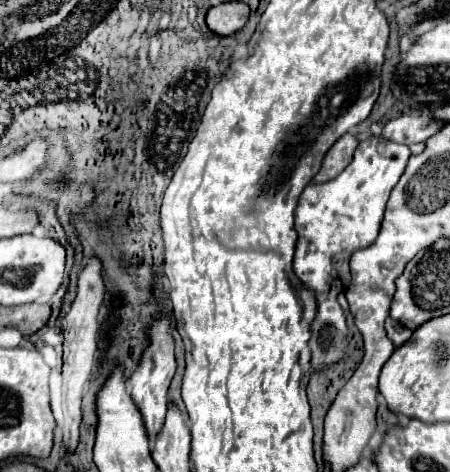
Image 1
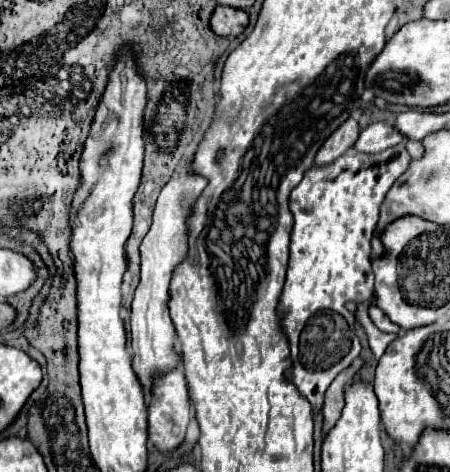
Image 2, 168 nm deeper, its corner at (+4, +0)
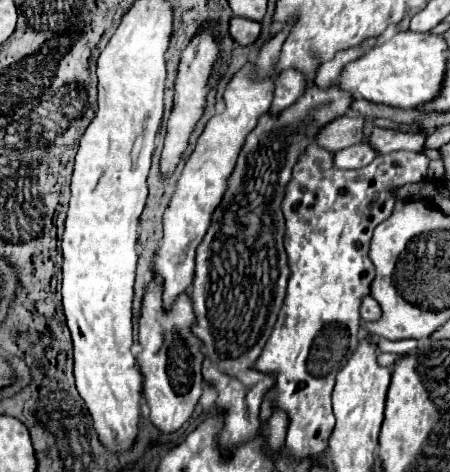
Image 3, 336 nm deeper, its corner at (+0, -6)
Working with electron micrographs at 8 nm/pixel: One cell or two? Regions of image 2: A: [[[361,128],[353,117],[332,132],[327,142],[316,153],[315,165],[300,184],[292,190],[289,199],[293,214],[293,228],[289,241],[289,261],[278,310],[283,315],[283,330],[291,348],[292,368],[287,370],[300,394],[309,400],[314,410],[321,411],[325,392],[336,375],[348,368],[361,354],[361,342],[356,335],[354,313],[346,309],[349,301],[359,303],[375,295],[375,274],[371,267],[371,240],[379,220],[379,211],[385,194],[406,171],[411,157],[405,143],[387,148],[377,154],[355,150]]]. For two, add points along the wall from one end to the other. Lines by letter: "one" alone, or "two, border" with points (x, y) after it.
A: two, border (353, 147), (349, 148), (330, 164), (324, 166), (315, 165)

